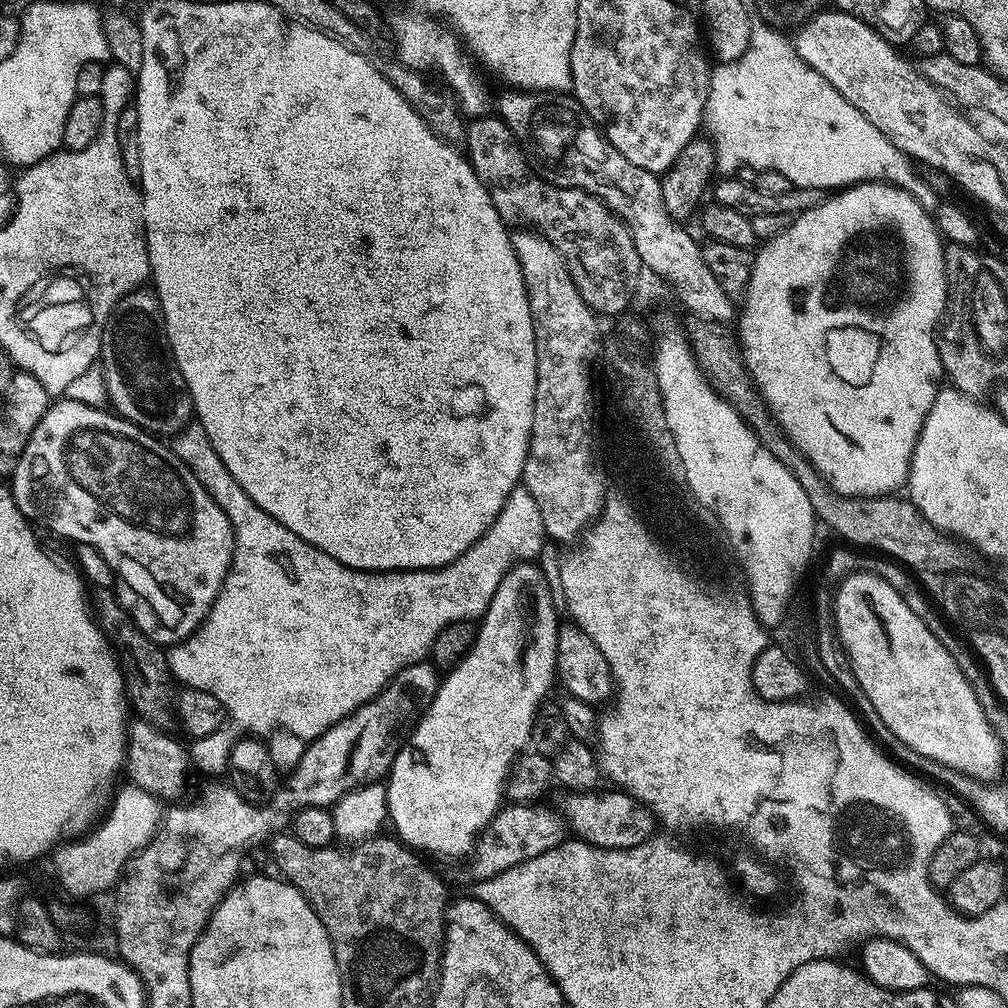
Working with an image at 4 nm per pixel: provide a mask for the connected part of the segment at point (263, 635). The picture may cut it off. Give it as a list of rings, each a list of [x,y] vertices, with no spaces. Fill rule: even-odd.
[[[198,422],[189,424],[177,436],[171,437],[170,447],[178,458],[182,458],[182,462],[186,462],[186,466],[192,471],[194,478],[198,478],[198,482],[202,482],[206,494],[210,494],[210,498],[214,498],[214,502],[218,502],[218,506],[232,524],[232,532],[236,535],[236,545],[232,551],[232,567],[224,580],[224,585],[216,595],[216,600],[212,603],[212,608],[200,627],[188,639],[180,641],[179,644],[173,644],[167,649],[168,666],[173,677],[177,681],[181,680],[179,682],[181,685],[197,688],[206,694],[214,694],[214,698],[218,698],[218,702],[224,707],[227,719],[229,721],[237,720],[242,727],[248,728],[244,730],[252,734],[267,733],[270,726],[286,728],[294,734],[298,734],[298,738],[302,738],[305,742],[317,740],[322,734],[326,734],[326,730],[330,730],[330,726],[342,722],[342,718],[351,716],[362,705],[375,700],[376,695],[406,666],[421,663],[431,653],[434,638],[446,625],[458,622],[461,618],[483,617],[484,611],[492,606],[492,593],[499,592],[502,578],[508,576],[504,560],[516,560],[512,556],[512,544],[520,544],[520,548],[524,548],[524,544],[528,544],[528,536],[542,536],[538,502],[534,502],[532,495],[523,486],[518,486],[510,494],[508,505],[492,523],[492,528],[486,530],[486,534],[482,538],[478,538],[478,542],[474,546],[470,546],[468,552],[462,553],[459,559],[450,562],[445,568],[364,572],[361,568],[351,568],[338,562],[338,558],[330,558],[330,554],[322,554],[322,550],[318,550],[314,546],[310,546],[310,542],[298,538],[298,534],[294,534],[294,530],[286,530],[286,526],[282,526],[282,522],[270,518],[270,514],[266,514],[266,510],[259,508],[250,498],[250,494],[246,494],[246,490],[242,490],[242,486],[238,486],[238,482],[234,482],[234,474],[230,474],[230,470],[226,470],[226,466],[222,466],[222,458],[218,458],[214,446],[210,446],[210,438],[206,438],[206,430]]]

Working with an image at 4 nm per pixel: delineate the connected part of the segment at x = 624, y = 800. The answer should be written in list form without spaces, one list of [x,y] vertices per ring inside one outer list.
[[[590,790],[573,795],[573,800],[566,807],[571,831],[579,839],[599,848],[633,848],[636,844],[653,839],[652,831],[658,825],[658,820],[641,800],[636,800],[623,790],[600,791]]]

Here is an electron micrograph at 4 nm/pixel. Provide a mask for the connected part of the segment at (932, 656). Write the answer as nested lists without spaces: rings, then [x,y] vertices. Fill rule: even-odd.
[[[854,572],[841,580],[835,589],[832,614],[840,647],[848,655],[858,686],[862,686],[866,698],[870,698],[875,719],[886,722],[900,744],[904,743],[910,751],[941,764],[941,769],[954,768],[979,780],[995,777],[992,775],[1004,760],[1004,750],[993,721],[984,717],[985,707],[976,697],[972,684],[963,677],[953,655],[927,629],[926,622],[906,606],[898,590],[894,590],[883,576]]]

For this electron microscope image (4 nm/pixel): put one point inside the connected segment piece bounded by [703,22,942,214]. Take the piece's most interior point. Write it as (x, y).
(769, 110)

